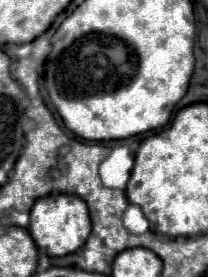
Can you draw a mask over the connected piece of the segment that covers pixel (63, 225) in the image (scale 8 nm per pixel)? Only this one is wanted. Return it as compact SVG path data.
M48 194L36 200L36 204L30 210L28 232L34 238L36 246L48 256L66 256L76 252L90 236L90 214L86 202L70 194Z

